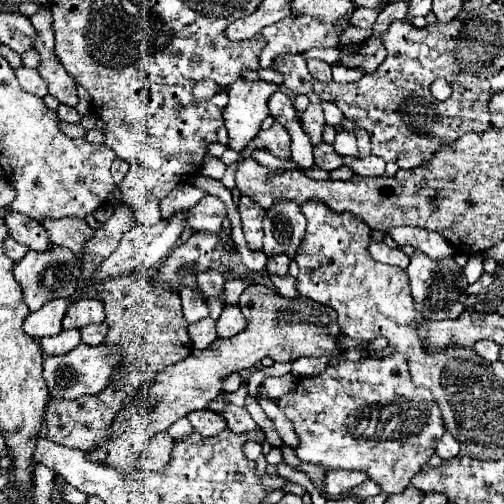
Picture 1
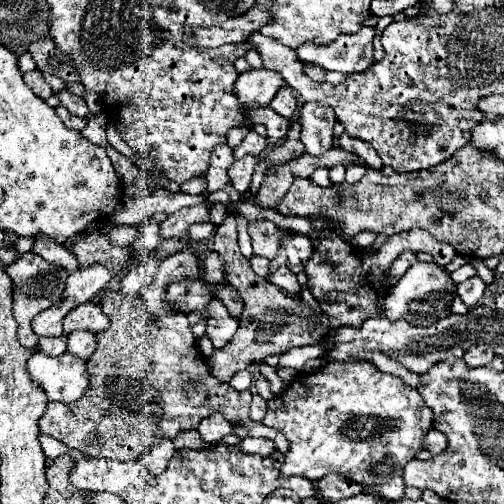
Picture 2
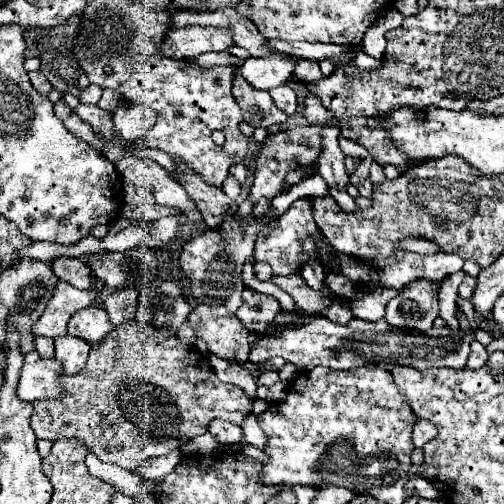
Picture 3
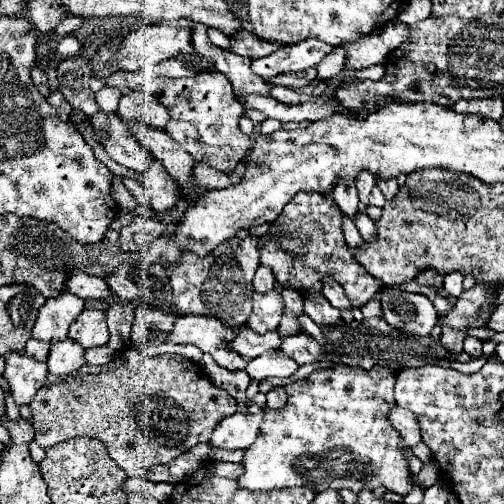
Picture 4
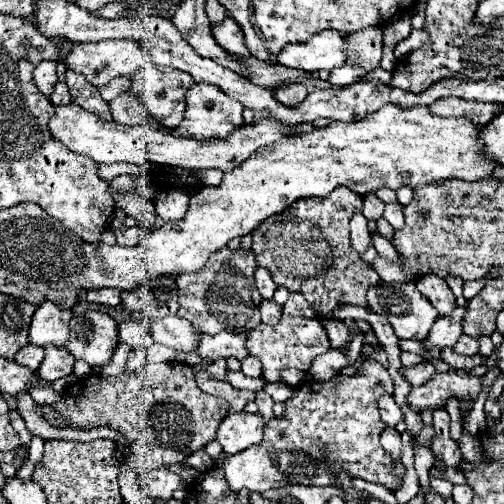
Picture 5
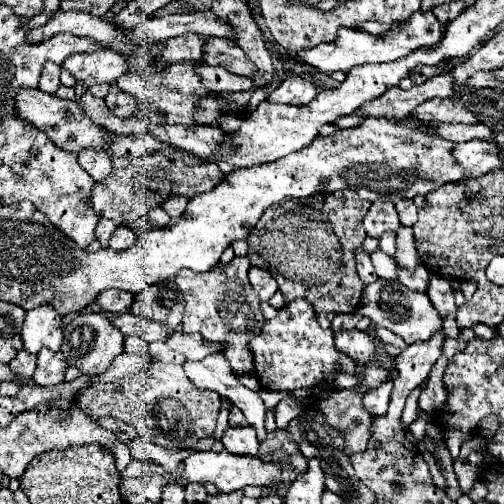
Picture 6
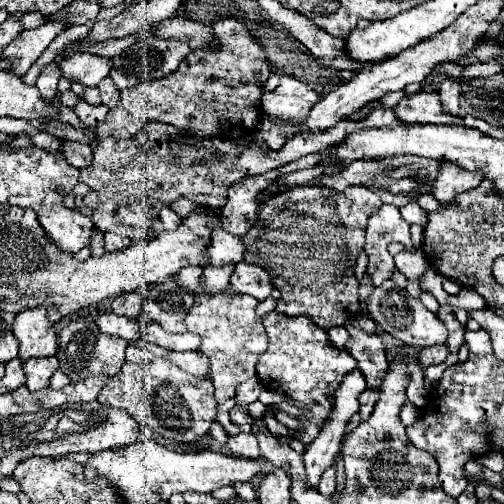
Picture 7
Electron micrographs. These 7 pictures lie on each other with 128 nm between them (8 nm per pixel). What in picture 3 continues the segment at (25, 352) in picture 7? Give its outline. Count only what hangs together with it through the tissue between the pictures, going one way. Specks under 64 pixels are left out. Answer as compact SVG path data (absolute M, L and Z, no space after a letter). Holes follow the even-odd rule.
M94 278L94 290L82 292L68 282L58 282L52 300L48 302L44 314L38 318L38 322L32 328L34 336L48 336L48 338L64 336L70 316L82 310L84 306L90 306L96 294L100 292L102 284L104 284L102 280Z

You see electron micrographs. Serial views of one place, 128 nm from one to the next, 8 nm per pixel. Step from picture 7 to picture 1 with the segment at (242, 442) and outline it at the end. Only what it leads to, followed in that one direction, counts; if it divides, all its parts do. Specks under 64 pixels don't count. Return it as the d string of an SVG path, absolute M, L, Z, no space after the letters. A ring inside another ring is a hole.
M210 410L190 412L190 414L188 414L188 420L190 420L190 424L194 426L194 430L200 432L204 438L218 436L220 432L226 430L226 420L224 420L220 414L210 412Z

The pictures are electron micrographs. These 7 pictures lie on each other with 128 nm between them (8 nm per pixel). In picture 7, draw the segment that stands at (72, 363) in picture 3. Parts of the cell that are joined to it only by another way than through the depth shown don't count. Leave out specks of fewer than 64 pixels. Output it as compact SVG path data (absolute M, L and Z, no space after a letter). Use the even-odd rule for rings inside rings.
M50 356L50 358L30 358L24 362L24 374L26 374L26 388L30 392L42 390L48 386L48 380L52 376L52 372L58 368L58 358Z

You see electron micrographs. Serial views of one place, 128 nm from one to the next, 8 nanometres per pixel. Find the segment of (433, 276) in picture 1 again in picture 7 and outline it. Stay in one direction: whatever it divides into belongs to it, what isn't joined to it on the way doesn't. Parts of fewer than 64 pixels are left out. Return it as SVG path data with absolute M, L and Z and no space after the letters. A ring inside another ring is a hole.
M392 280L384 282L380 288L374 288L368 300L368 316L374 318L376 324L384 332L392 334L400 342L410 344L414 348L428 348L428 346L444 344L448 338L446 326L432 312L428 312L420 300L414 300L404 288L398 288Z

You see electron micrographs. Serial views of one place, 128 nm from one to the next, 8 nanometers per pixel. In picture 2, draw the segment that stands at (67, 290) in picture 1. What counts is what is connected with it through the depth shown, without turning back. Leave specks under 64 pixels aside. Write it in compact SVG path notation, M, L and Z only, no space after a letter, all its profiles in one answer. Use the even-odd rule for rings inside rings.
M26 252L22 258L18 258L10 266L6 266L4 270L12 278L12 284L14 284L12 298L14 298L14 318L18 322L18 340L26 348L34 350L38 346L38 336L32 332L30 322L32 322L32 318L36 314L40 314L42 310L50 308L52 304L56 304L60 300L64 284L66 284L66 278L68 278L68 272L54 266L54 264L48 264L42 256L38 256L34 252Z

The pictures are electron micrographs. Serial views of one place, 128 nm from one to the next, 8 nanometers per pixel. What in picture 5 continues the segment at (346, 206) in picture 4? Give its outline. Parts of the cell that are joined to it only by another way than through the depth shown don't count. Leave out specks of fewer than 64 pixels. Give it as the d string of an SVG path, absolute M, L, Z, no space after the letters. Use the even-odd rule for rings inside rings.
M354 214L350 220L350 240L352 240L352 248L358 252L358 256L362 256L368 246L372 244L372 236L368 232L368 220L362 214Z

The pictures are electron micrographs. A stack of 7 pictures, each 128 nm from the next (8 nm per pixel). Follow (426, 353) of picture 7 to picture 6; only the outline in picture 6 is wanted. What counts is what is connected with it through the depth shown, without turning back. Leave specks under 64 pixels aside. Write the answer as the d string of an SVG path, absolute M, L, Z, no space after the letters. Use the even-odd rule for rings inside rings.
M446 338L444 344L442 344L442 356L446 358L452 358L456 356L458 352L462 352L466 346L466 342L462 338Z

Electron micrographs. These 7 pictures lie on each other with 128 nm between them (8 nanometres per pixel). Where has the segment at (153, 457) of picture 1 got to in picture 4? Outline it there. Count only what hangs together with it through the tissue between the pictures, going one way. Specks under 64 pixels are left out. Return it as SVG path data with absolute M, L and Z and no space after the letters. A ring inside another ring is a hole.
M154 466L148 470L146 478L150 482L170 482L170 470L166 466Z

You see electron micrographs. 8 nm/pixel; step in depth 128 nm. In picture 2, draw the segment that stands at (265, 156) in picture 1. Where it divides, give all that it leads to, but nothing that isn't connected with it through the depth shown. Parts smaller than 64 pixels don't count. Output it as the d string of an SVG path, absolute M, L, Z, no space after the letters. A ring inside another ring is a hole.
M248 154L240 160L234 160L234 164L228 168L228 176L234 184L234 188L244 194L250 186L250 178L252 178L252 172L254 172L254 166L256 166L256 156Z

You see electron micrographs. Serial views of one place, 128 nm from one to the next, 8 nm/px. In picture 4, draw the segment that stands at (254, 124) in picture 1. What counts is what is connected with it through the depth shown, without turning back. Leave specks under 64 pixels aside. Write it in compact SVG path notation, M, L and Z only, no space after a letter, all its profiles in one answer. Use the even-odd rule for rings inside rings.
M304 40L300 44L282 46L270 56L252 60L252 70L262 76L264 80L286 74L286 72L300 72L312 66L318 66L326 54L330 54L334 48L330 44L324 44L322 40Z

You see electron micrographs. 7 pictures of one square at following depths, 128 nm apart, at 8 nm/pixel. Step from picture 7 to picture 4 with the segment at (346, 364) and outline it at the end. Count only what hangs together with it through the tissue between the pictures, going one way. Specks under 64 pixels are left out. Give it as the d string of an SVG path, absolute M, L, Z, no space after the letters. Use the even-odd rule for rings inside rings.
M284 288L280 294L286 302L286 308L284 308L282 322L276 332L280 336L292 336L296 330L300 330L300 316L304 314L304 298L300 296L300 292L292 288Z

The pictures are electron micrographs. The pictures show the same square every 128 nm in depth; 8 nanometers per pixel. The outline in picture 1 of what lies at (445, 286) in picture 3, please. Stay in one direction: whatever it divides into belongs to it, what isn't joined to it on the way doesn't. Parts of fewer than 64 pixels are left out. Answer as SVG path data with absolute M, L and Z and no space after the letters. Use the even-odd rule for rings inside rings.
M472 254L468 264L462 270L464 270L464 276L469 284L476 282L482 276L482 256Z

